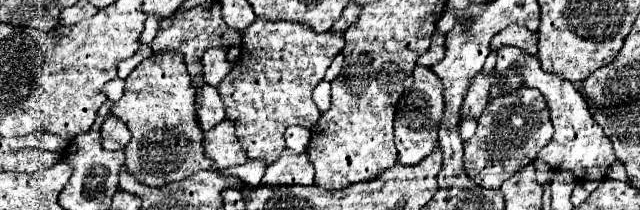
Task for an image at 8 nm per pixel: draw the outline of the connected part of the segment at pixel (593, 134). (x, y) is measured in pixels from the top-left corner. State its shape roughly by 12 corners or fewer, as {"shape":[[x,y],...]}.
{"shape":[[516,47],[496,71],[516,67],[546,99],[554,137],[538,157],[584,181],[616,161],[570,81],[542,71]]}

